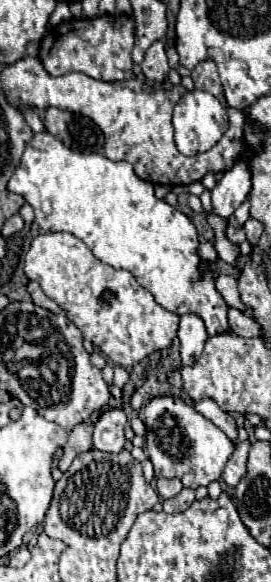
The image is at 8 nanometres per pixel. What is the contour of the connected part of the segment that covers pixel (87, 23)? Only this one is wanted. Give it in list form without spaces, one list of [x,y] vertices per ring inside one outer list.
[[[96,16],[72,18],[52,28],[40,44],[40,60],[50,76],[70,72],[84,72],[96,80],[116,82],[132,76],[132,46],[134,46],[134,18],[130,16]]]

